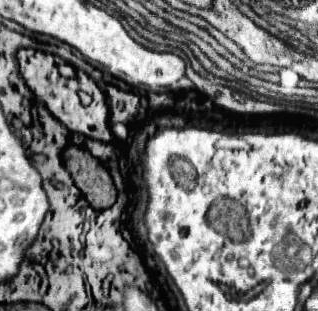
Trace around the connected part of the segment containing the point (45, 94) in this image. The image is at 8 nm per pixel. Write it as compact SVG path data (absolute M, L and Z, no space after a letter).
M22 48L16 54L18 58L18 70L26 82L26 86L34 92L36 98L40 98L50 114L58 118L68 130L80 132L88 138L96 140L110 140L110 128L108 128L108 104L102 90L96 86L96 82L82 70L76 70L74 78L62 78L58 72L58 66L64 64L62 58L56 58L52 54Z

